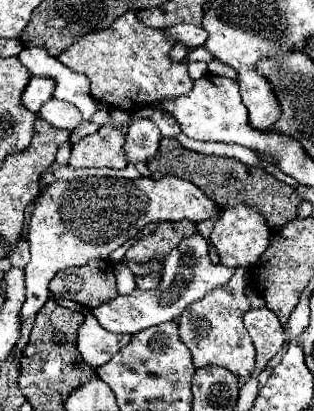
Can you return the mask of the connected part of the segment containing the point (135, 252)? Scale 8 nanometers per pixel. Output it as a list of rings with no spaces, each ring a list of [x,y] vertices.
[[[165,221],[159,223],[157,231],[139,243],[135,243],[131,249],[127,249],[123,263],[137,275],[149,275],[149,273],[161,273],[163,271],[163,257],[177,247],[177,243],[197,231],[195,223],[191,221]]]

